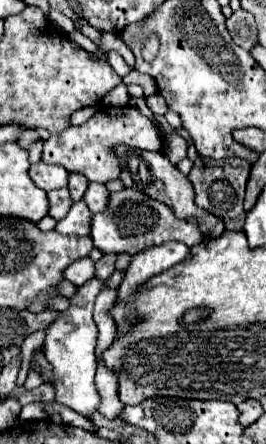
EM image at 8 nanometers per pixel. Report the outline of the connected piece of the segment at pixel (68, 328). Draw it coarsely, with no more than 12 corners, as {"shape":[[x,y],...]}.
{"shape":[[123,274],[93,278],[47,328],[55,400],[93,420],[97,326],[93,302]]}

